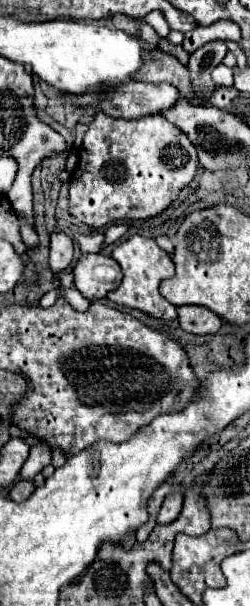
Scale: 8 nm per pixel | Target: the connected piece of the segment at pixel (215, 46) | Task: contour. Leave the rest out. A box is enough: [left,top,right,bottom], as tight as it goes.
[189,41,227,95]

